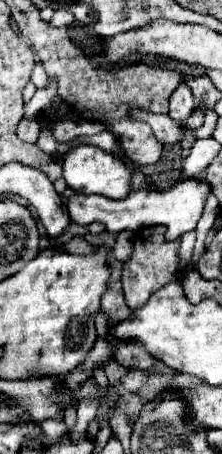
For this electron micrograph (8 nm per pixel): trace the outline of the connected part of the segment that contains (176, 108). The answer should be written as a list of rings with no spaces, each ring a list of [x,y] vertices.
[[[180,83],[178,89],[170,97],[170,111],[168,113],[176,125],[186,127],[186,119],[192,115],[192,109],[194,109],[192,91],[184,83]]]

